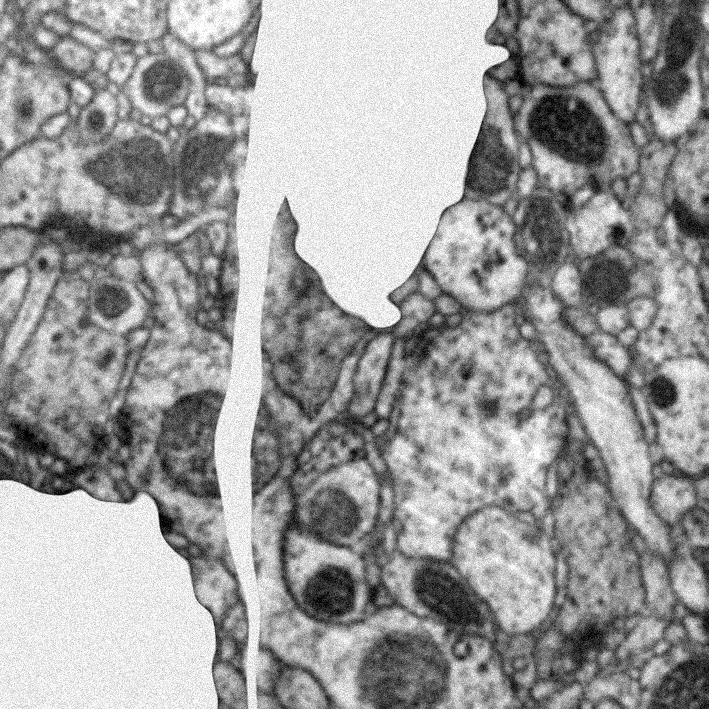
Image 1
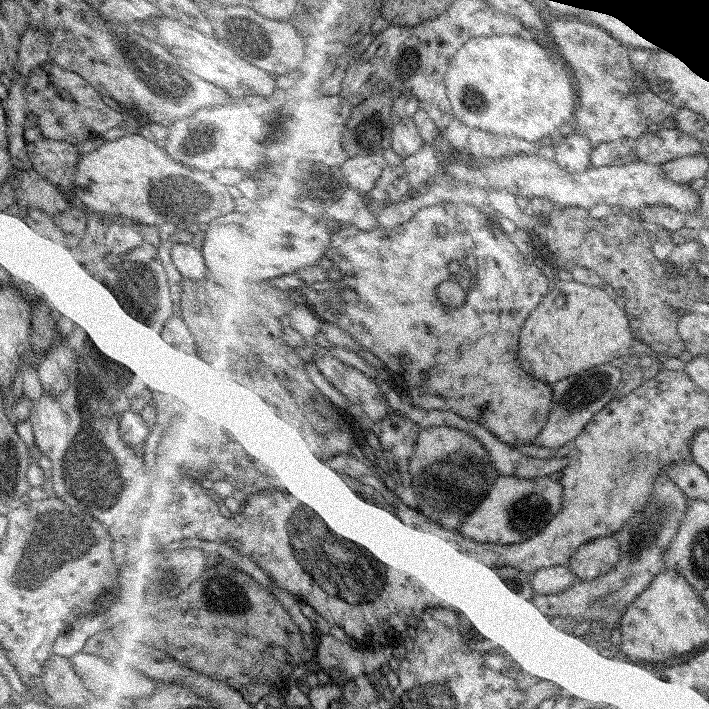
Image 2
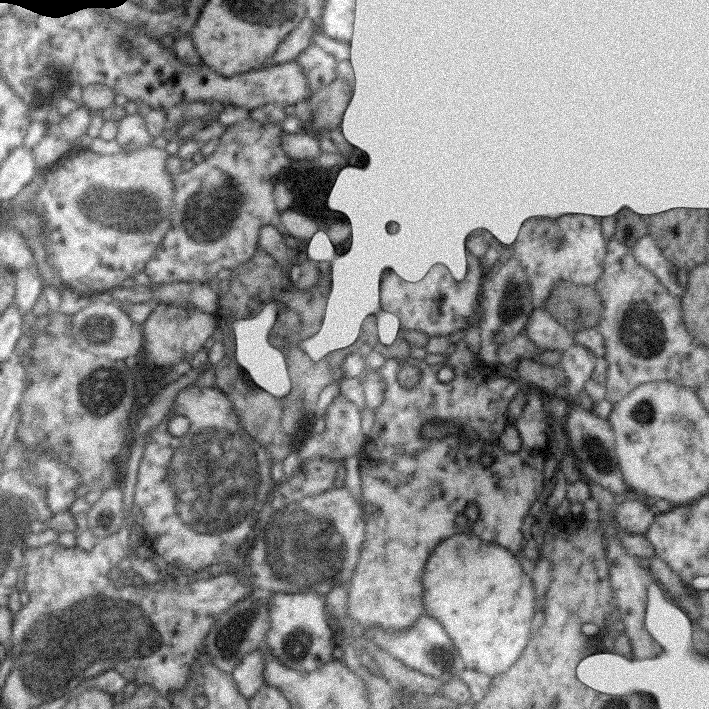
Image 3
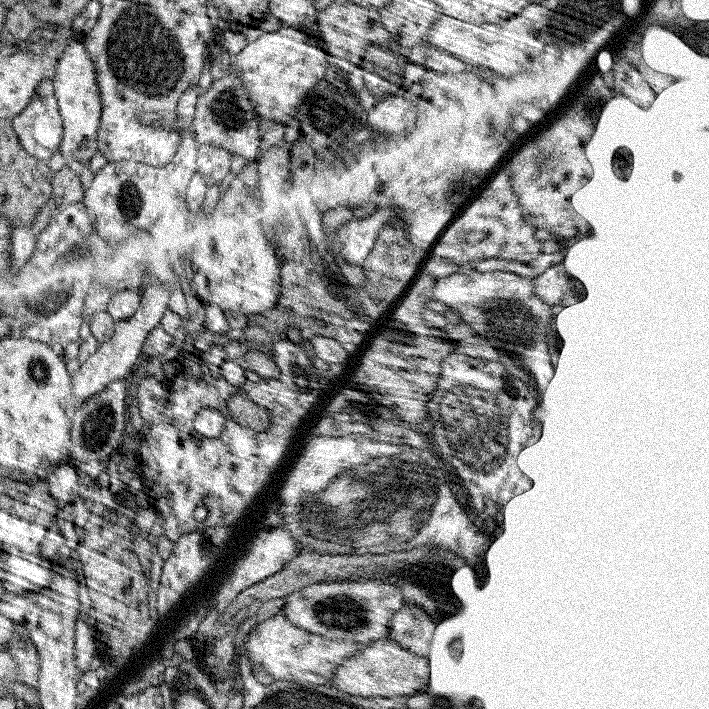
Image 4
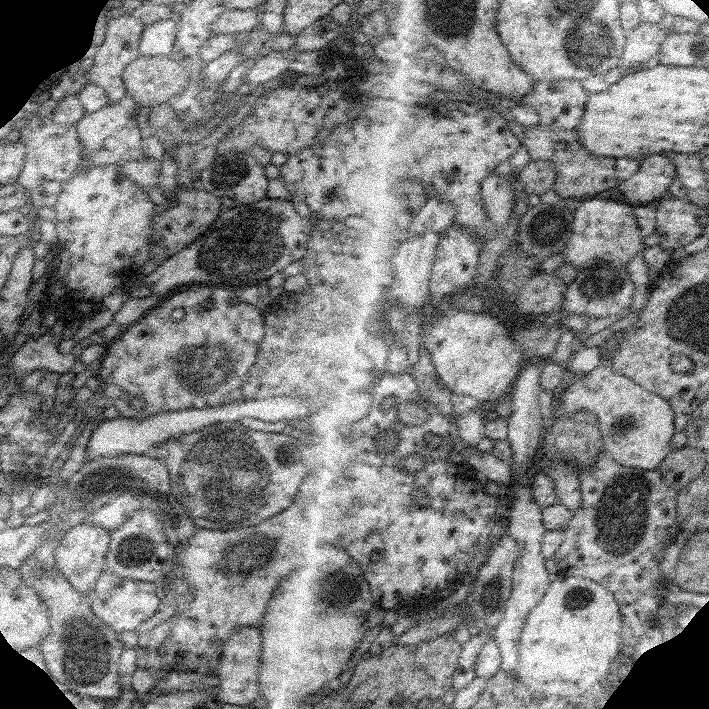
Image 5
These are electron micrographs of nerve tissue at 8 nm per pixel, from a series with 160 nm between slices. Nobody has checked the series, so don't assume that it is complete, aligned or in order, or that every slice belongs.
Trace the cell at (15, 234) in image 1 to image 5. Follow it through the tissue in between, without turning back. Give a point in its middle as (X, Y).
(153, 81)

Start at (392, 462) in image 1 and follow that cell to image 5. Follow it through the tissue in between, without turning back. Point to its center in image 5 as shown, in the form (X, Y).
(222, 582)

